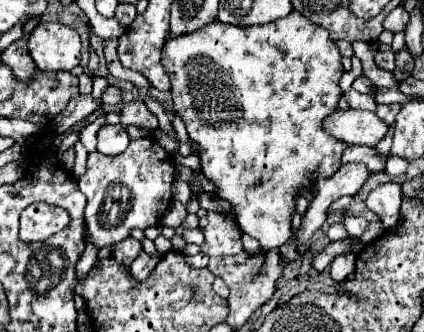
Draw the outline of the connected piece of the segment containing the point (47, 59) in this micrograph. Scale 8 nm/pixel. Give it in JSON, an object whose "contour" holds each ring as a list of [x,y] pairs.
{"contour":[[[39,22],[27,40],[27,50],[43,72],[69,72],[81,60],[79,34],[61,22]]]}

